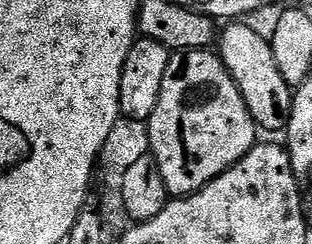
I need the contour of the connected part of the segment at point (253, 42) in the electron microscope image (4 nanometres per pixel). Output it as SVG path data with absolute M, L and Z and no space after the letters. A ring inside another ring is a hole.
M234 21L221 28L216 39L216 54L228 69L232 81L236 81L236 89L244 97L244 105L248 105L248 113L255 124L263 132L285 132L286 122L292 113L294 91L290 83L284 81L284 73L276 66L276 57L270 48L269 38L265 34L245 27L245 22Z

